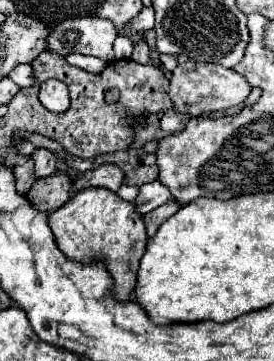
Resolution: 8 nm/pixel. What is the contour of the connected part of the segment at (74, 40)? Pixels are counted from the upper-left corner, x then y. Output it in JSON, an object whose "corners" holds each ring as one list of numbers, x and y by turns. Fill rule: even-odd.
{"corners":[[75,17,61,21,47,39,47,49,59,55,83,53,95,55,105,63,113,61,113,41,117,37,115,25,101,17]]}

